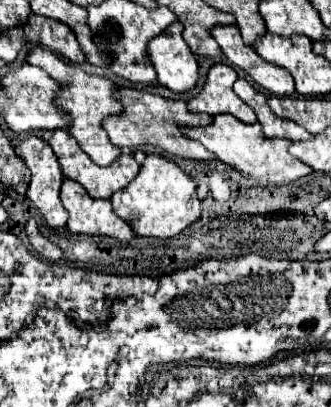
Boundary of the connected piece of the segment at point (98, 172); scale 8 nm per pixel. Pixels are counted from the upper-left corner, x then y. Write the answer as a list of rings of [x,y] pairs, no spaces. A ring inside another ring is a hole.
[[[61,128],[53,132],[53,138],[49,140],[49,144],[51,144],[51,148],[53,148],[53,152],[55,152],[55,156],[57,156],[59,164],[61,164],[63,174],[65,174],[67,178],[77,180],[79,184],[83,184],[83,188],[89,192],[91,198],[103,198],[103,200],[105,200],[105,198],[111,198],[113,192],[125,188],[125,186],[137,176],[137,172],[139,172],[139,164],[137,164],[137,160],[135,160],[135,156],[133,156],[131,150],[123,150],[123,152],[119,154],[119,158],[115,158],[115,164],[95,166],[93,160],[77,146],[77,142],[73,140],[73,136],[69,136],[69,134],[67,134],[65,130],[61,130]]]

